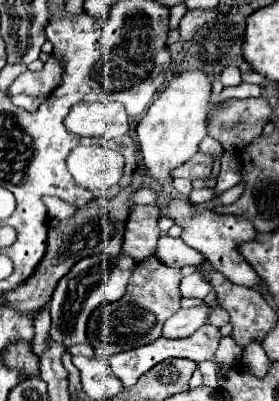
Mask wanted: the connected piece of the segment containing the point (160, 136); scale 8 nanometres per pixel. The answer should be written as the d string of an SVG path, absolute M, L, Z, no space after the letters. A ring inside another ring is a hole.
M191 69L171 77L137 125L137 141L147 175L153 179L165 179L169 177L171 169L183 165L197 153L199 141L207 135L209 103L211 81L203 69Z

